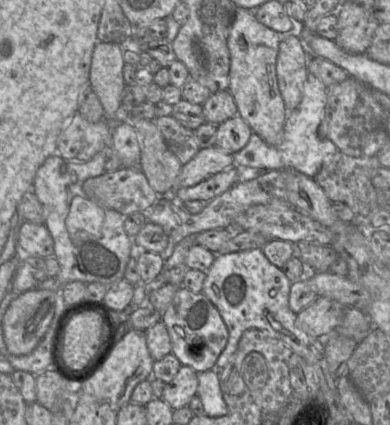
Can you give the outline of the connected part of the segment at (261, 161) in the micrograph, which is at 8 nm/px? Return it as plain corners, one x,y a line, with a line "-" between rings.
308,74
300,104
293,110
287,110
282,142
277,146
269,145
252,131
248,143
233,154
235,166
258,170
294,169
313,178
324,160
338,151
331,140
318,135
318,127
324,116
326,97
327,87
316,76

